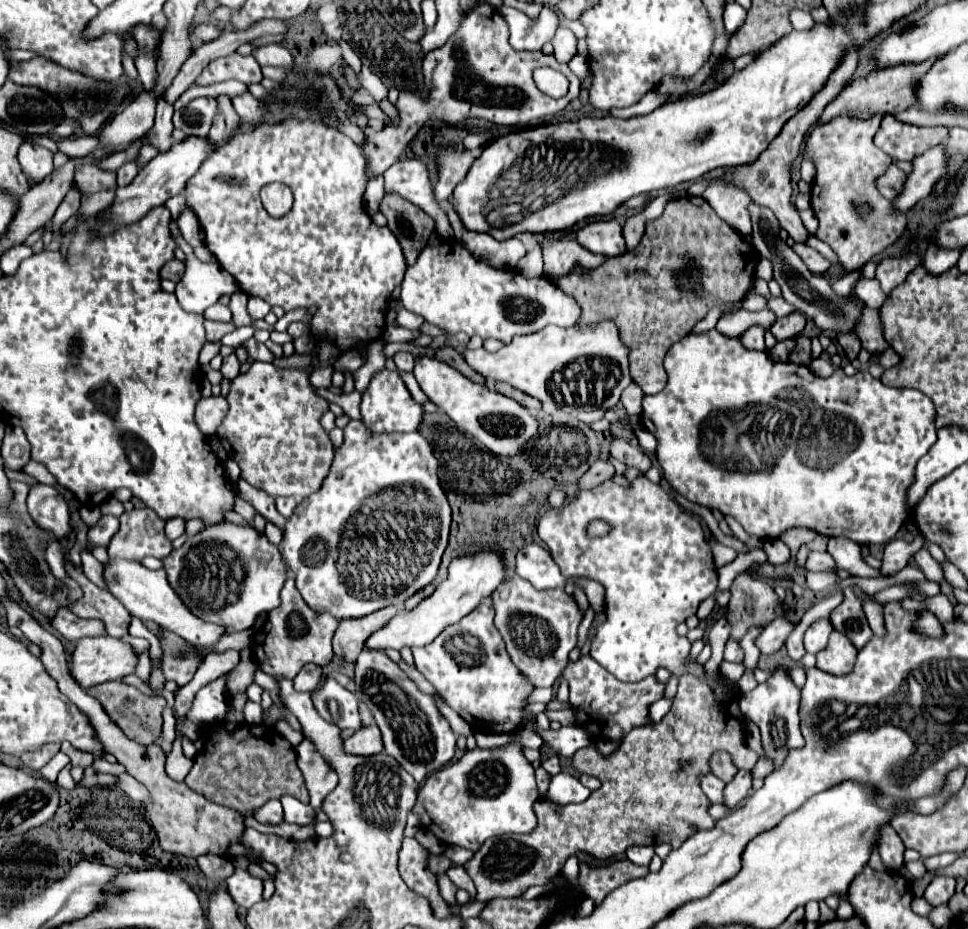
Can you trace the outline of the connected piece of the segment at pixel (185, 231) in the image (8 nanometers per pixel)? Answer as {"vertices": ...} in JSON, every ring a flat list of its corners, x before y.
{"vertices":[[186,204,186,208,180,212,180,216,176,218,176,224,184,236,184,240,192,246,192,248,198,248,202,246,202,228,200,228,200,220,198,216,194,214,194,210]]}

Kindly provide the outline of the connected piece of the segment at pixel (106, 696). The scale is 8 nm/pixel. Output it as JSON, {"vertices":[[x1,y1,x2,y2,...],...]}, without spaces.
{"vertices":[[120,680,92,686,92,688,88,688,88,694,92,698,96,698,104,706,106,714,112,718,112,722,116,722,124,730,124,734,128,738,132,738,132,740,136,740,140,744,152,744,160,736,160,730,162,730,162,710,166,706,164,698,144,696,134,686,128,686,128,684,120,682]]}

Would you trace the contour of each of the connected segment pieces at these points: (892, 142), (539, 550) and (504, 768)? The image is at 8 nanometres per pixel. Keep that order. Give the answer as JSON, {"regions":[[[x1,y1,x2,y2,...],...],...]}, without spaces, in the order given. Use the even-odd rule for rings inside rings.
{"regions":[[[884,116,876,132,876,146,894,160,914,160,928,148,944,142,948,138,946,126,914,126,904,124,896,116]],[[528,544,516,554,516,574,528,580,534,588,564,588,566,578,560,568,548,554,548,550,540,544]],[[518,740,506,744,504,750,466,750,466,754,442,770,432,772,424,786,418,792,418,800,414,812,420,812,420,822,426,830,436,834,444,844,462,846,470,850,478,850,488,838,502,836,502,834,530,834,538,826,538,818,534,814,534,802,540,798,534,768,522,754,522,744]]]}

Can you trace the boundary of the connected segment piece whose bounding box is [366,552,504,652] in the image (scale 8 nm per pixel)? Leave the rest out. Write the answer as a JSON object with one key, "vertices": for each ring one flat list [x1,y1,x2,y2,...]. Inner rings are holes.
{"vertices":[[478,552,472,556,462,556,452,560,448,568,448,578,436,588,432,596,422,600,414,610,396,614,386,626,376,630,368,640,366,648,384,652,386,648,402,650,404,646,426,646,430,644,446,626,460,622,466,614,470,614,484,598,488,598,504,580,504,564,496,552]]}

